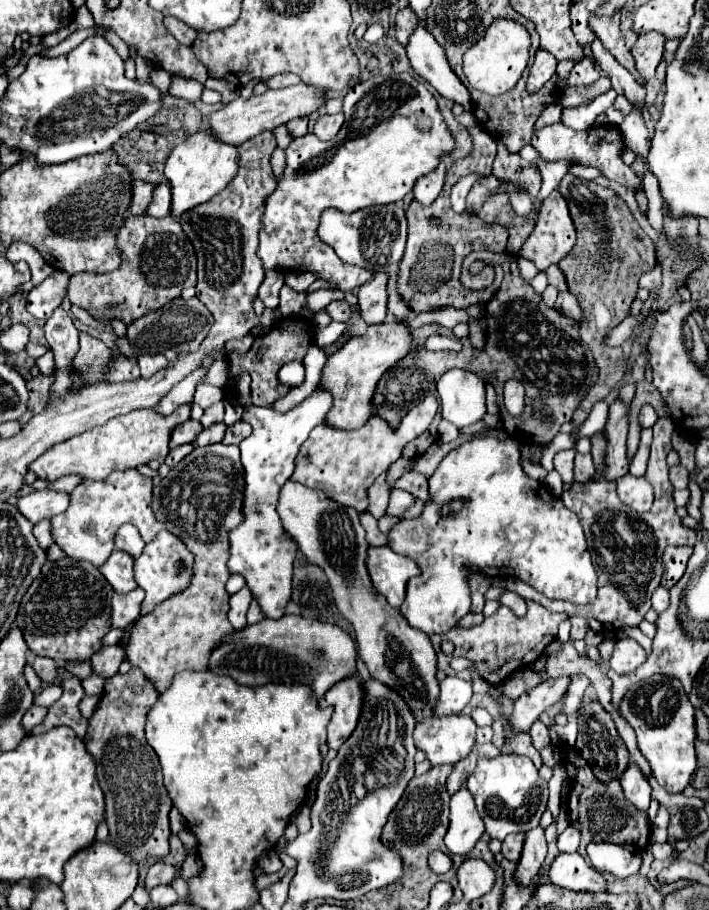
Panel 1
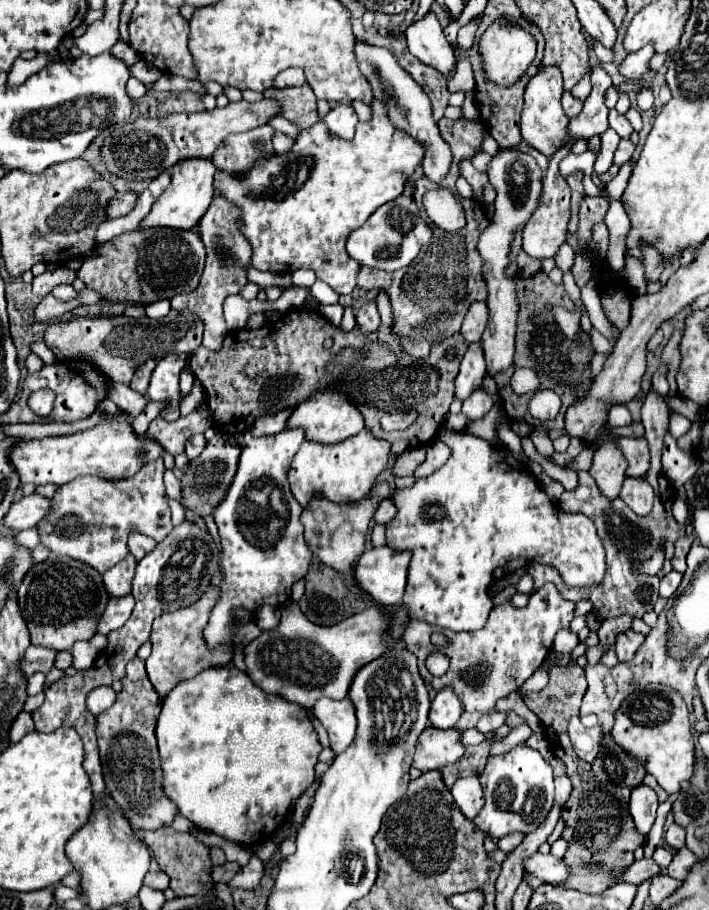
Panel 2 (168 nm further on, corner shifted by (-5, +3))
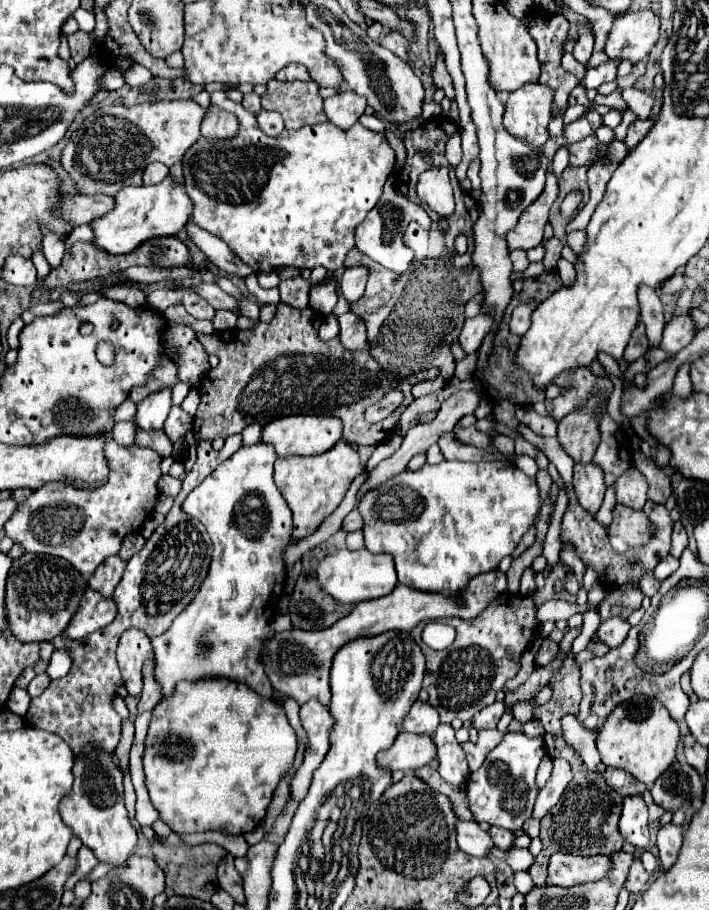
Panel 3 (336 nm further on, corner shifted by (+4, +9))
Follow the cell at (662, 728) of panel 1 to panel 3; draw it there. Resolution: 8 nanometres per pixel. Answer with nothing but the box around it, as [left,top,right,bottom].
[597,697,679,787]

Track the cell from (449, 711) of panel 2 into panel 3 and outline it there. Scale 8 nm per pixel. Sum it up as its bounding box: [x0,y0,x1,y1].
[399,701,439,735]

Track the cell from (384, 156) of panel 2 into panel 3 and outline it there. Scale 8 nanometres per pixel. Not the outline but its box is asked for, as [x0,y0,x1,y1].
[181,91,395,273]

